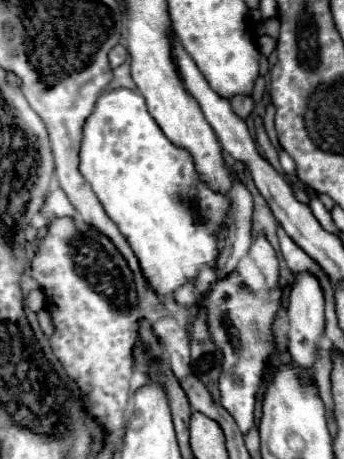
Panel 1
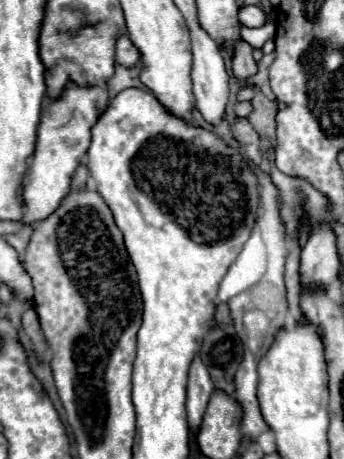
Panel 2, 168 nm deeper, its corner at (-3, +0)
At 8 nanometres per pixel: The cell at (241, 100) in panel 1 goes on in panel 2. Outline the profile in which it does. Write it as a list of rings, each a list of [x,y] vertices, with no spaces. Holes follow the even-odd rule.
[[[240,43],[238,45],[238,51],[234,55],[234,61],[232,61],[232,73],[238,81],[240,87],[246,87],[248,85],[248,79],[254,77],[258,71],[254,59],[252,59],[252,47],[248,43]]]

